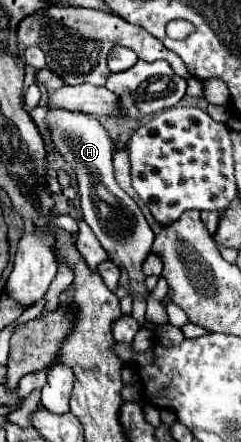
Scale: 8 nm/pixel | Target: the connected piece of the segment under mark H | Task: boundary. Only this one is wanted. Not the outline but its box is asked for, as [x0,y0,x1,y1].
[48,109,154,301]

